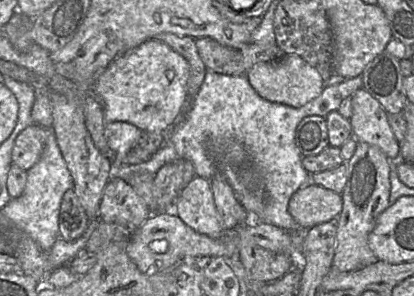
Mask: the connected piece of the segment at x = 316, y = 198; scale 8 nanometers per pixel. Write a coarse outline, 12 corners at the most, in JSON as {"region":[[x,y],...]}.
{"region":[[316,184],[289,202],[300,229],[337,219],[341,194]]}

